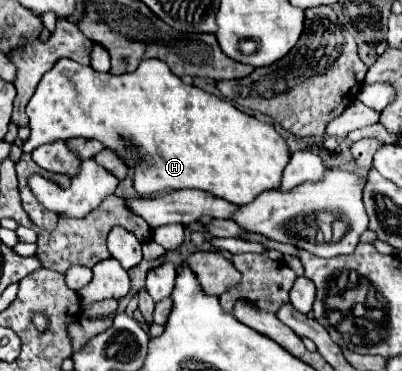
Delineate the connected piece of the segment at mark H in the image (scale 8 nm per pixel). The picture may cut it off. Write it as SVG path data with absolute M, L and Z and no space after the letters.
M62 58L38 82L34 96L26 106L26 114L30 118L30 138L22 146L24 152L32 152L34 148L56 140L98 140L128 166L134 190L142 198L156 196L164 190L196 188L208 190L214 196L236 204L248 204L260 192L280 188L282 170L290 160L286 142L270 124L240 112L220 96L184 84L156 58L142 60L138 70L128 74L96 72L92 66L82 66L70 58Z

